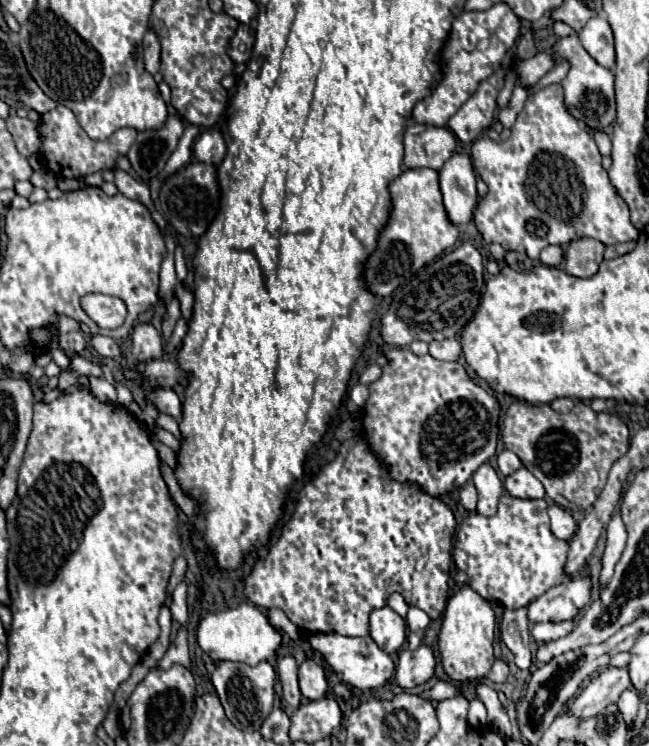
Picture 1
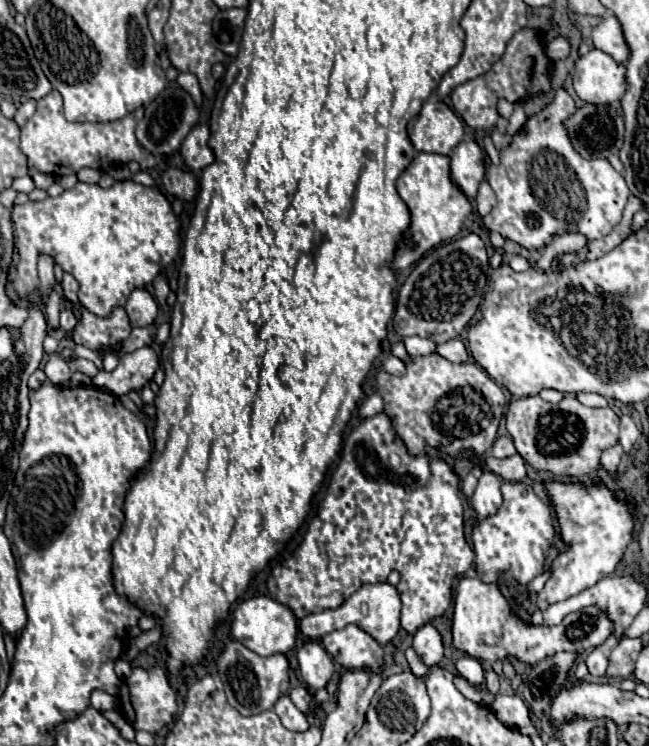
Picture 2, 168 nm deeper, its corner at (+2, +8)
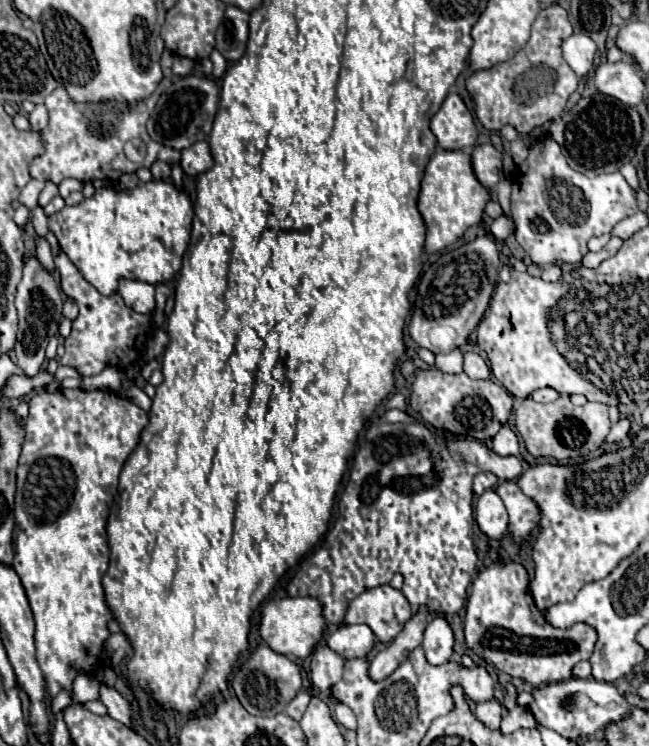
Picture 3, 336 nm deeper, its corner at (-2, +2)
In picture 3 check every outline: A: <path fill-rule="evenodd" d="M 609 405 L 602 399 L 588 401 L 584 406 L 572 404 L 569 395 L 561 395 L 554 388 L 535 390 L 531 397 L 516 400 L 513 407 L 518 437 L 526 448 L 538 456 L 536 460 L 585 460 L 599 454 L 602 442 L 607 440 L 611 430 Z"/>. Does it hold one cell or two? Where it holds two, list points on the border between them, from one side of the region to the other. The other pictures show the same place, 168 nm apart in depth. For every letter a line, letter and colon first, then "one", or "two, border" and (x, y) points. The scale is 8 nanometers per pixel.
A: two, border (561, 395), (552, 401), (546, 402), (536, 401), (531, 397)

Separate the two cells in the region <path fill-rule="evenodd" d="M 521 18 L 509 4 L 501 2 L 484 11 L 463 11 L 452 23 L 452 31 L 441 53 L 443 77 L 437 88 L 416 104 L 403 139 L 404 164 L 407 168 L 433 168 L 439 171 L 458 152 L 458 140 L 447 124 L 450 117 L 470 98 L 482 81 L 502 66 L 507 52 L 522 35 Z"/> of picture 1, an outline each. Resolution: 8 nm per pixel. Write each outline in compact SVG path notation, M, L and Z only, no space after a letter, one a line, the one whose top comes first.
M501 2L484 11L463 11L452 23L452 31L441 53L443 77L437 88L416 104L412 120L427 126L447 127L450 117L470 98L482 81L502 66L507 52L522 35L521 18L509 4Z
M409 121L403 139L407 168L433 168L439 171L458 152L458 140L448 127L427 126Z

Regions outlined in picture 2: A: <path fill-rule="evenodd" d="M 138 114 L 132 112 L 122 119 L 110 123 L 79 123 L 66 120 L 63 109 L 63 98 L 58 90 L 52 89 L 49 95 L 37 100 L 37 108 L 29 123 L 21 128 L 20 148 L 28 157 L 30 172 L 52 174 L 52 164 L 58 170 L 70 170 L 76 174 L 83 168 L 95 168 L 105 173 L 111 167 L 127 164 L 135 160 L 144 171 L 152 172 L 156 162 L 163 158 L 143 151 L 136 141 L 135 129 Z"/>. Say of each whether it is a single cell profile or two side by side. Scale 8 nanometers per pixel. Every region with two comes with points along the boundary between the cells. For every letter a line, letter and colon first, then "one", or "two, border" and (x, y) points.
A: one

